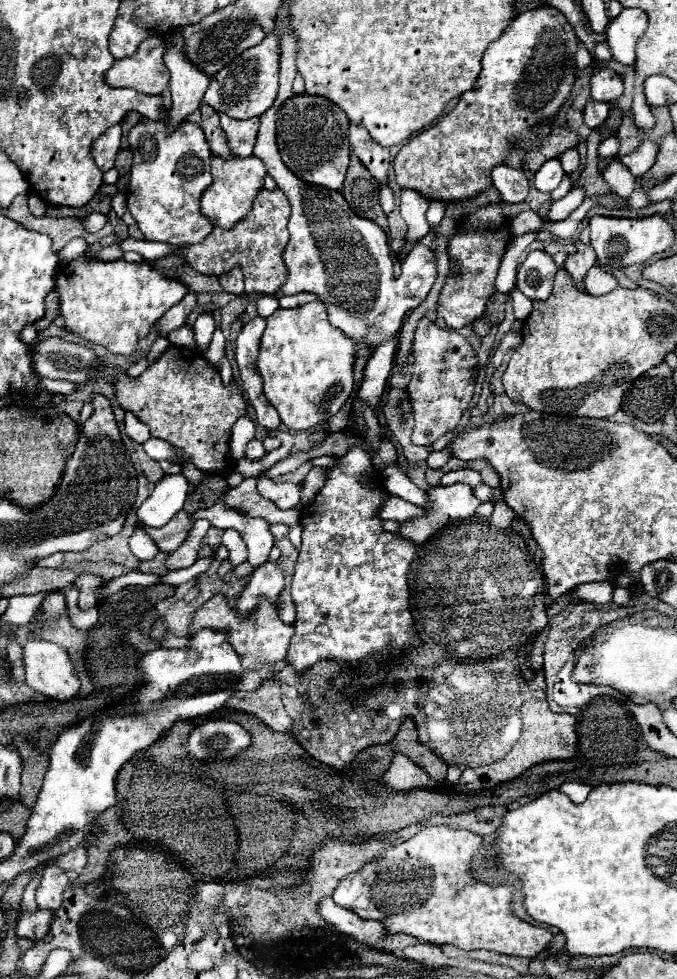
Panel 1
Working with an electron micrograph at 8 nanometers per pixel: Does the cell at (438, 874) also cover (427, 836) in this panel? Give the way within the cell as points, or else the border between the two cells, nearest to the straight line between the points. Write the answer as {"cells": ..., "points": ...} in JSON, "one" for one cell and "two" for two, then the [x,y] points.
{"cells":"one","points":[[439,868]]}

